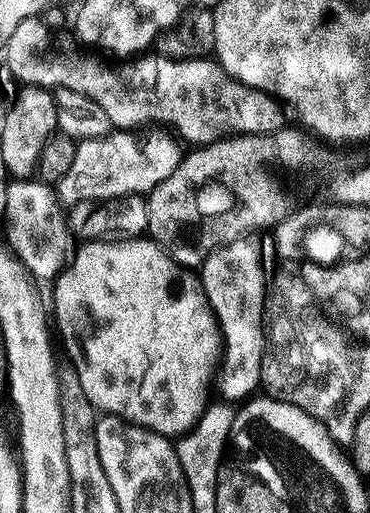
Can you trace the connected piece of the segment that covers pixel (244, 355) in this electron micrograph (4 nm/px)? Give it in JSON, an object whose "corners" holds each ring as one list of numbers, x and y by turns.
{"corners":[[243,237,227,247,219,247,200,268,202,293,220,332,222,376,218,379,218,391,226,401,242,401,253,396,259,390,262,377,262,301,266,297,268,275,262,272,262,259,252,240]]}

